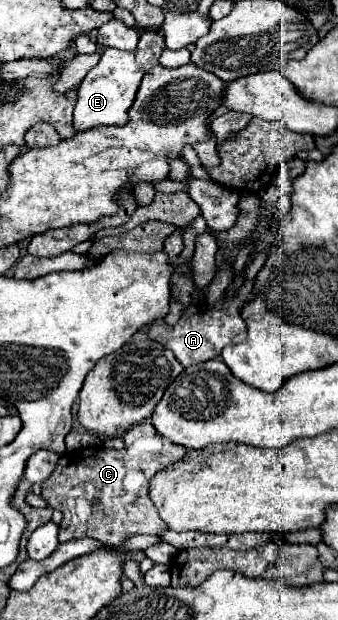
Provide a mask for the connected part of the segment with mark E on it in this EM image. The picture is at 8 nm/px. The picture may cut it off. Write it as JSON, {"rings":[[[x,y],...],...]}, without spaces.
{"rings":[[[143,32],[137,50],[115,50],[105,48],[99,64],[87,72],[83,82],[77,88],[77,104],[73,112],[73,128],[75,132],[85,132],[97,126],[123,126],[127,124],[129,116],[127,110],[131,108],[135,94],[139,90],[141,78],[159,64],[159,56],[165,48],[165,40],[161,34]]]}

